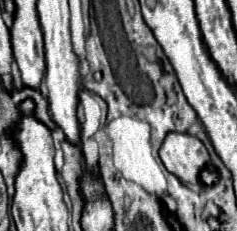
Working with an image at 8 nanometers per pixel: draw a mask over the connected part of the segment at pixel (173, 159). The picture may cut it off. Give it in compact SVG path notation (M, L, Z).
M169 132L161 144L159 156L165 168L181 182L199 186L199 172L209 162L203 142L187 132Z

